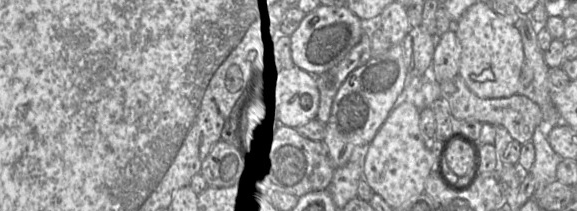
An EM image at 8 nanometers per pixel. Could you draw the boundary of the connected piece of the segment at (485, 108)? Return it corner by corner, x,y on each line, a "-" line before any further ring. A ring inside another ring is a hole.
459,76
441,82
439,85
440,97
448,102
451,114
456,122
476,120
482,124
491,124
494,127
502,126
516,141
526,144
532,140
536,128
543,121
541,108
525,95
516,94
506,98
492,99
480,98
470,91
464,80

